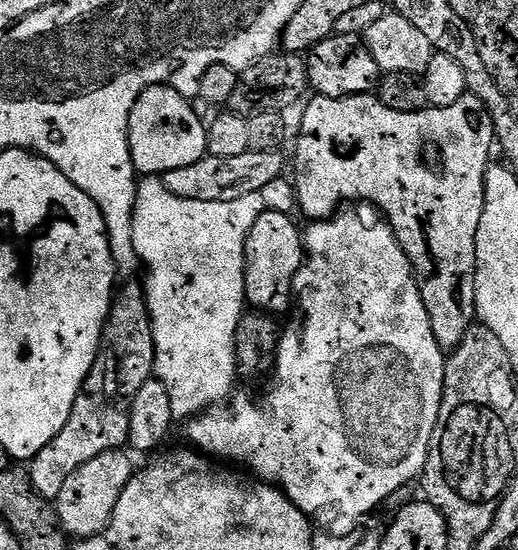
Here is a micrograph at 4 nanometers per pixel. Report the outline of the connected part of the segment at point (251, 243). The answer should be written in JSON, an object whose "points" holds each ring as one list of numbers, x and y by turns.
{"points":[[266,209,258,221,254,221,254,229,246,237,246,249,244,250,244,297,255,310,265,313,277,313,288,307,288,302,294,299,294,284,296,274,300,272,300,266,304,263,304,237,301,228,296,228,296,223,288,215,280,211]]}

